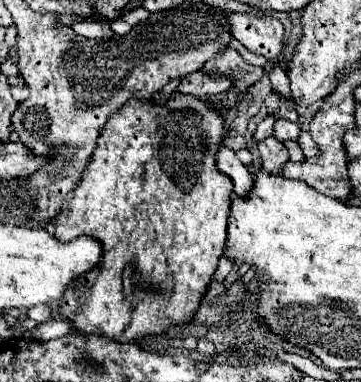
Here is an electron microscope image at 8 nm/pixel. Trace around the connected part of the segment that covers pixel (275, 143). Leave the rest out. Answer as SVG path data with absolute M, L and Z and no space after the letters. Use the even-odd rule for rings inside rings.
M274 135L262 139L258 143L258 149L262 155L262 167L266 167L268 173L278 173L278 169L288 159L288 151L286 151L284 143L280 139L276 139Z

